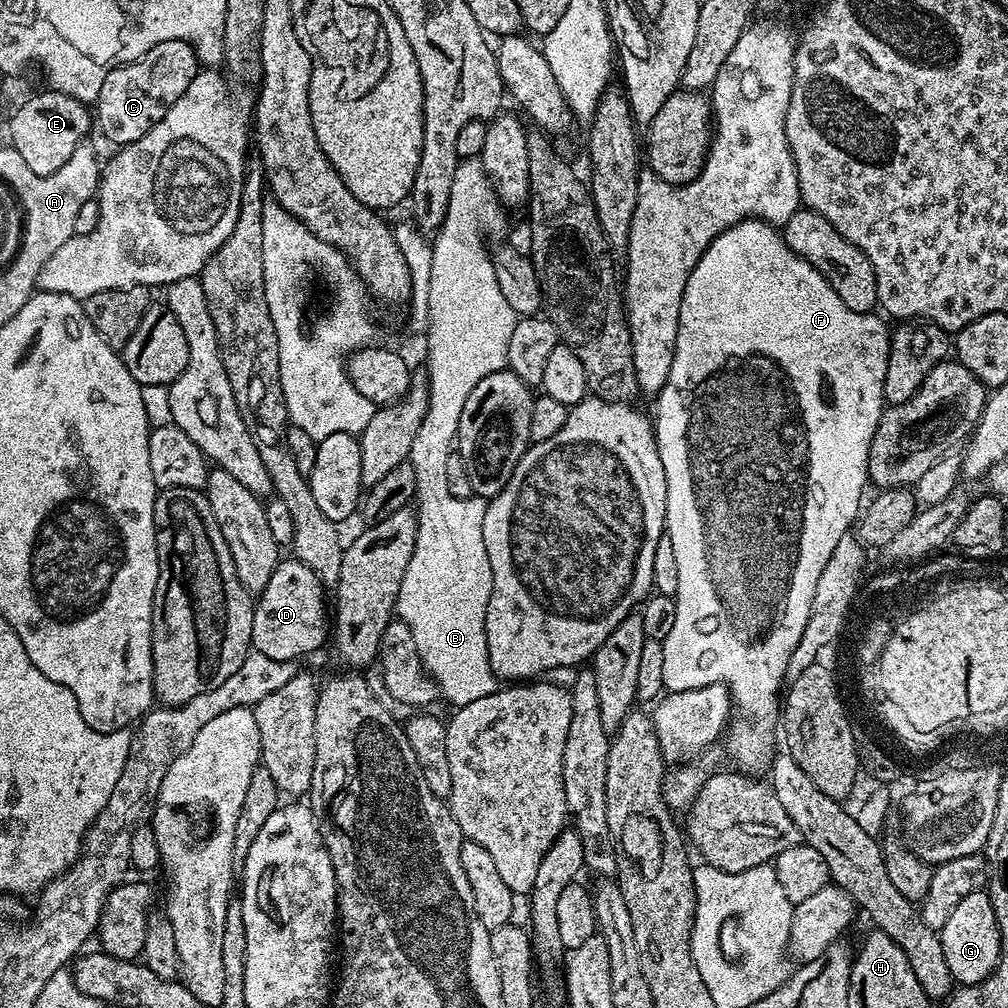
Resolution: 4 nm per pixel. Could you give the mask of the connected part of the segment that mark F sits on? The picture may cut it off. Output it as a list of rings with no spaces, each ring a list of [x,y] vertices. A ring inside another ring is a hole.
[[[750,219],[738,222],[733,228],[728,228],[702,254],[698,266],[690,274],[686,282],[686,290],[682,294],[682,310],[680,311],[680,321],[678,322],[678,338],[674,346],[674,362],[670,362],[670,374],[662,386],[662,390],[655,397],[656,416],[654,412],[654,427],[656,430],[656,445],[662,458],[662,470],[666,470],[666,514],[664,515],[664,527],[670,542],[674,545],[674,554],[678,561],[678,590],[675,594],[676,613],[674,614],[674,626],[670,629],[670,634],[666,634],[663,640],[664,645],[664,687],[668,690],[679,690],[682,688],[701,688],[711,684],[727,684],[728,690],[732,694],[732,707],[734,715],[730,720],[730,733],[732,732],[732,756],[737,760],[739,767],[744,770],[751,770],[753,773],[760,774],[760,771],[771,769],[772,757],[778,736],[772,731],[778,728],[778,713],[782,708],[782,689],[786,684],[787,663],[790,662],[790,654],[794,653],[794,648],[798,646],[802,632],[806,628],[807,619],[811,614],[811,602],[815,598],[815,587],[818,586],[819,575],[822,574],[823,567],[830,559],[830,554],[834,553],[839,539],[850,532],[850,529],[857,523],[858,517],[862,512],[862,501],[864,496],[864,484],[869,483],[868,478],[868,455],[870,454],[870,442],[874,438],[876,423],[880,421],[880,416],[886,407],[884,403],[884,379],[886,378],[886,362],[888,361],[888,338],[890,335],[889,325],[884,325],[882,321],[872,312],[855,312],[850,310],[842,302],[842,298],[822,278],[822,274],[810,262],[806,262],[784,240],[783,235],[773,225],[765,220]]]

